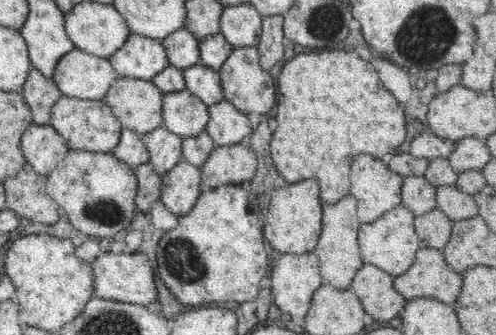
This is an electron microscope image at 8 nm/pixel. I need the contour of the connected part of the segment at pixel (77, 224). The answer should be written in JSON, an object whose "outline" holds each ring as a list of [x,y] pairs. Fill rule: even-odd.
{"outline":[[[70,149],[58,165],[46,176],[47,194],[59,205],[59,211],[66,214],[72,229],[86,235],[95,235],[95,239],[112,240],[112,236],[122,229],[131,227],[130,221],[136,212],[136,193],[138,178],[131,166],[118,159],[113,153],[86,152]]]}

